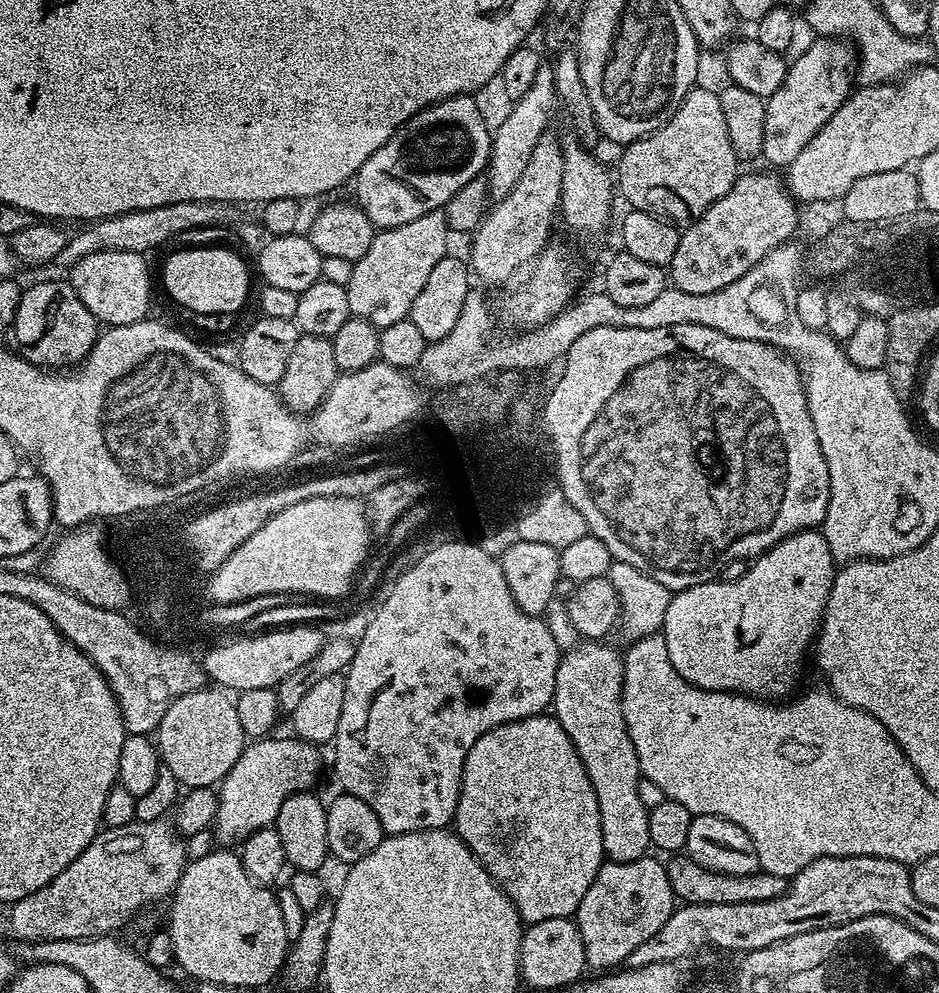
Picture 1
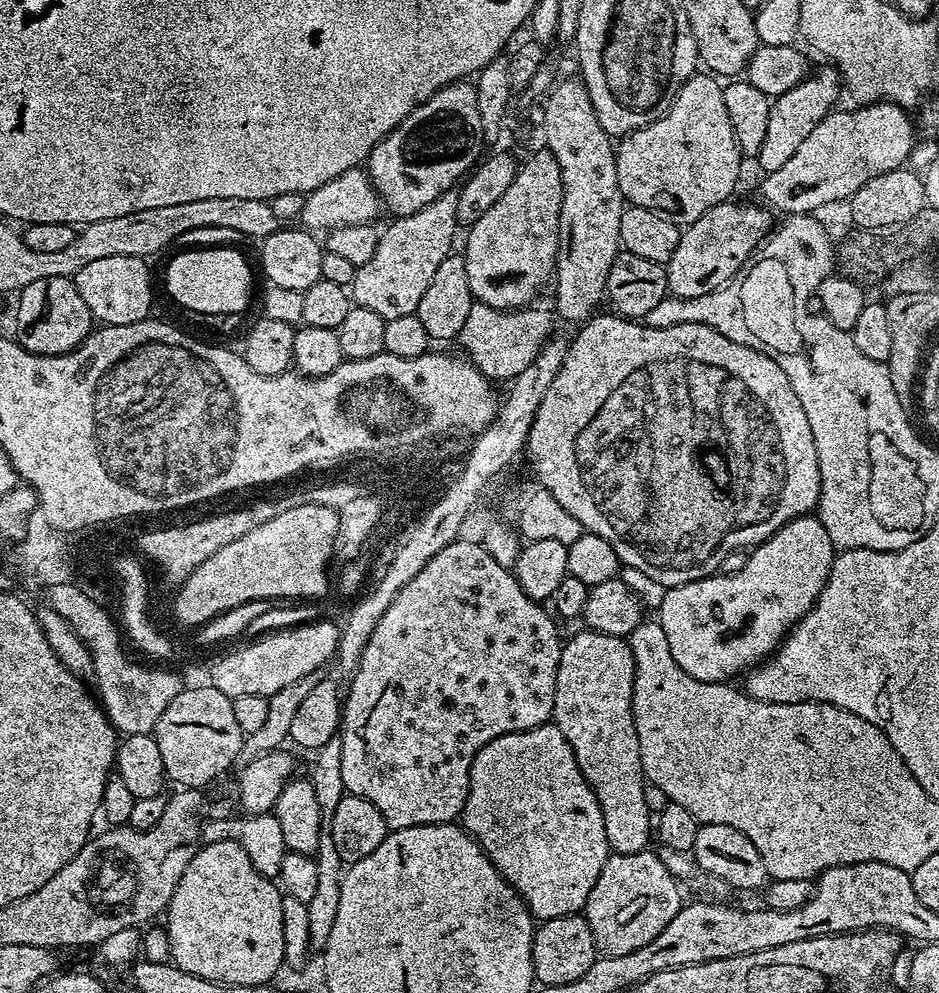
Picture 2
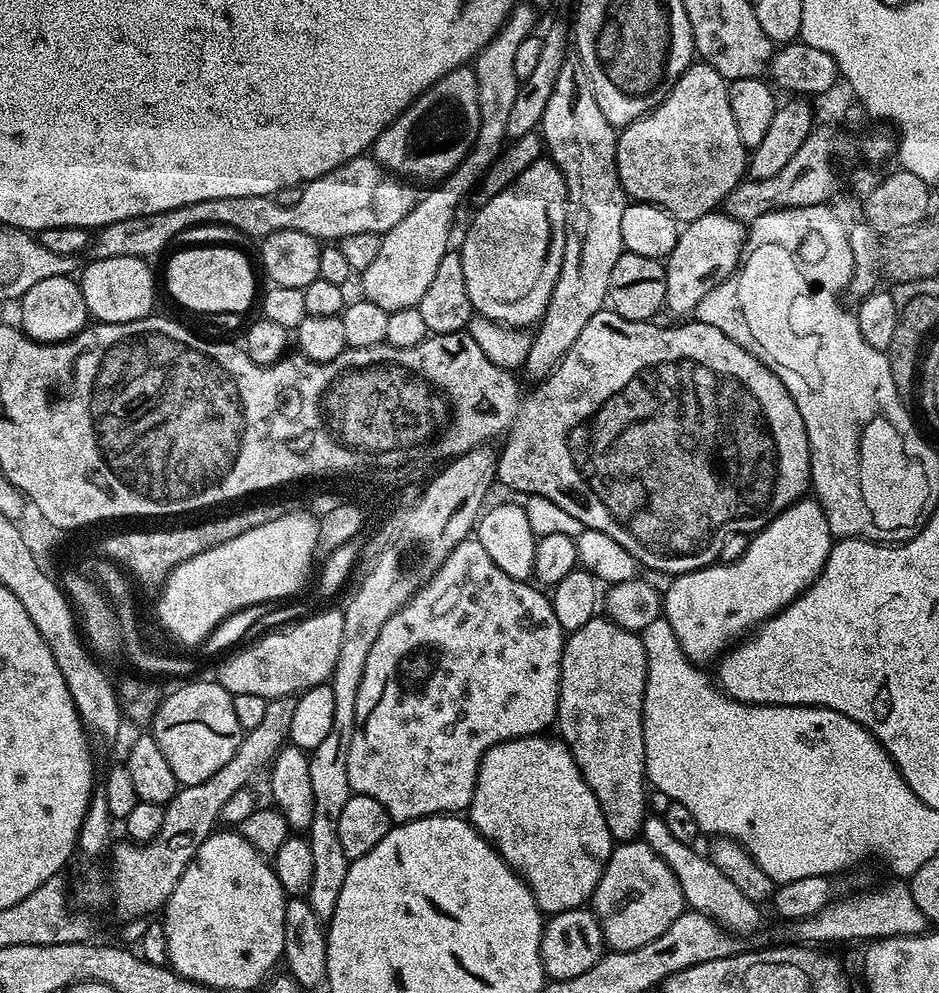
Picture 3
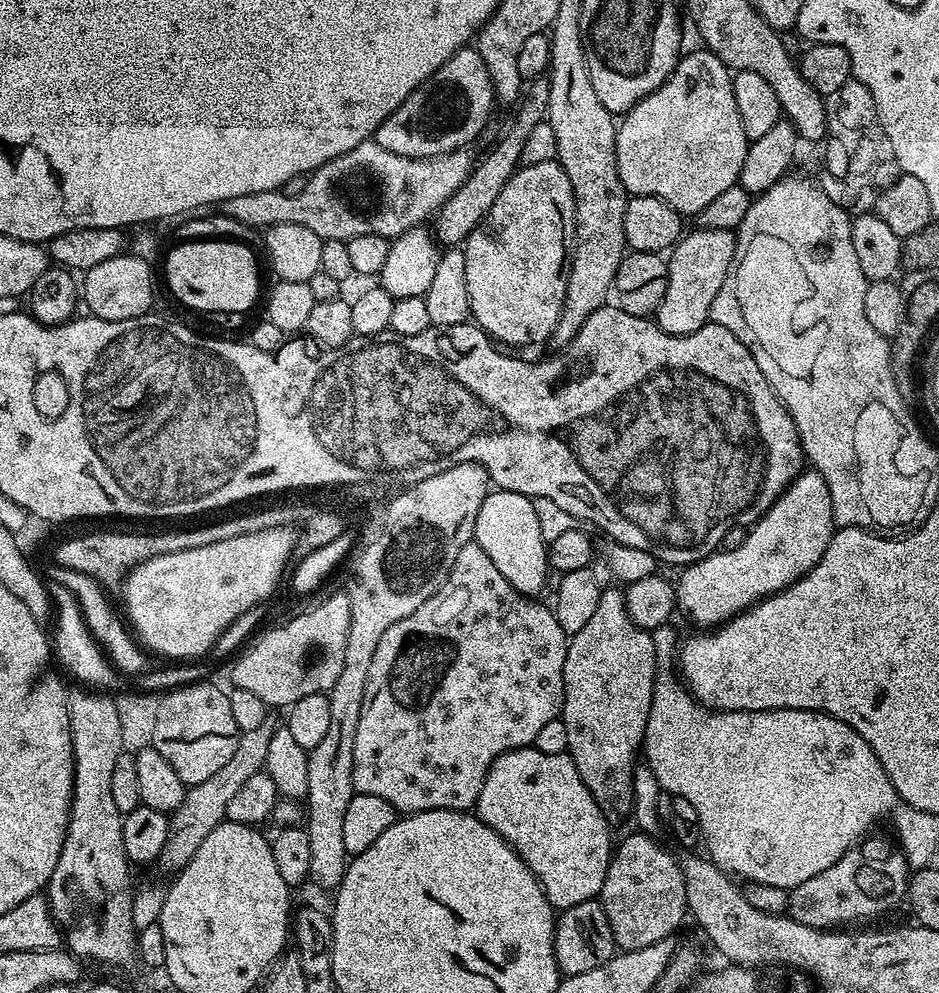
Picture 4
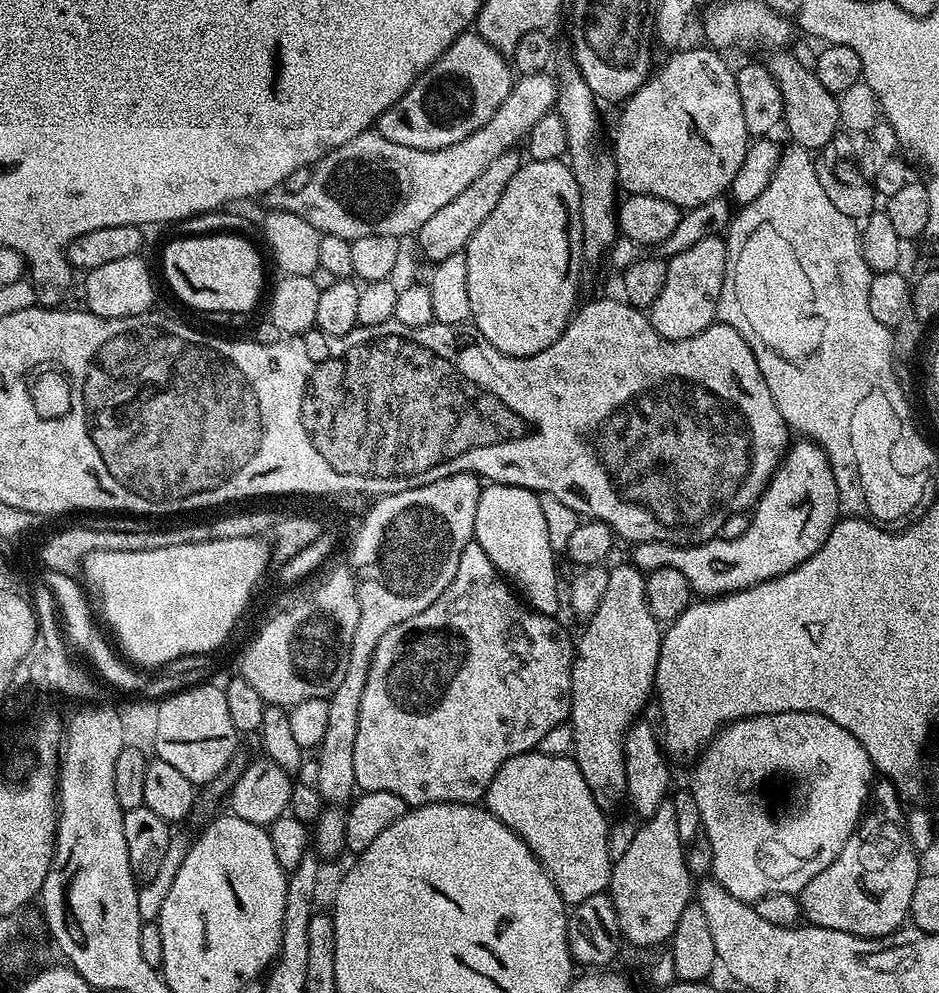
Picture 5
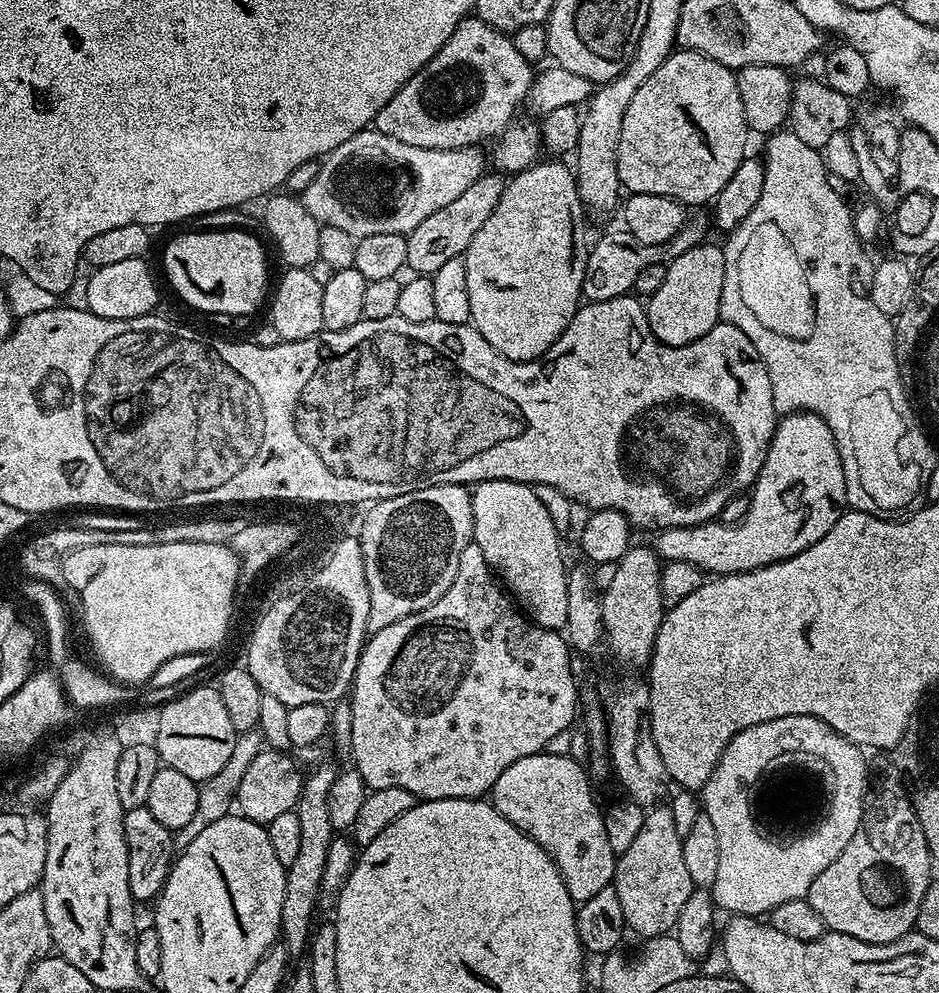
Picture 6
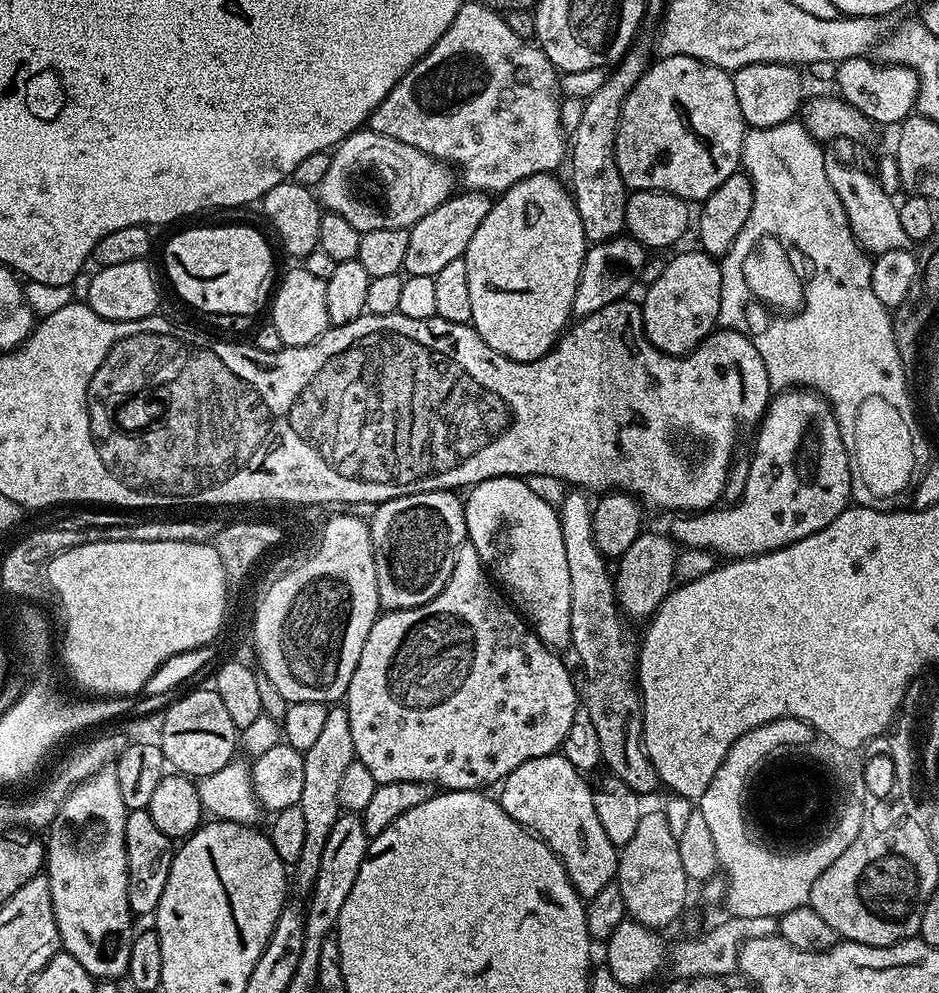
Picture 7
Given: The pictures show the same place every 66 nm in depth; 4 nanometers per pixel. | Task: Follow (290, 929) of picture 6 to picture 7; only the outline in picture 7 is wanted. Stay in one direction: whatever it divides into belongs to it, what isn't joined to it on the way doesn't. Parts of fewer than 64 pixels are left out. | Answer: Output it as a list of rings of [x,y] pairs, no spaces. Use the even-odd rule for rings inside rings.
[[[329,707],[326,722],[320,737],[304,752],[306,770],[302,777],[302,798],[300,809],[306,821],[306,839],[302,845],[302,854],[298,854],[298,862],[294,865],[294,884],[304,890],[311,889],[318,878],[318,866],[322,863],[322,849],[330,839],[330,830],[334,830],[334,822],[342,814],[340,808],[340,787],[344,784],[344,775],[348,767],[354,764],[356,751],[354,738],[350,735],[350,718],[347,707]]]

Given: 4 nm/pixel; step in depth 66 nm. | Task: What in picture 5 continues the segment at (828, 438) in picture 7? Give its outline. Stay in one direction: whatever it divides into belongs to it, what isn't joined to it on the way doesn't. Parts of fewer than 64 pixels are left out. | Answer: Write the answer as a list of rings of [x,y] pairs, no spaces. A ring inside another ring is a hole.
[[[800,438],[789,447],[785,457],[776,468],[776,473],[768,483],[760,499],[751,509],[751,520],[746,534],[733,541],[721,538],[707,540],[705,544],[691,546],[668,546],[663,549],[663,563],[677,568],[685,575],[691,591],[700,598],[726,596],[729,592],[740,592],[755,584],[766,582],[775,576],[794,570],[810,554],[814,554],[826,542],[830,530],[836,521],[841,519],[840,499],[838,498],[838,482],[834,482],[834,470],[830,466],[828,456],[807,438]]]

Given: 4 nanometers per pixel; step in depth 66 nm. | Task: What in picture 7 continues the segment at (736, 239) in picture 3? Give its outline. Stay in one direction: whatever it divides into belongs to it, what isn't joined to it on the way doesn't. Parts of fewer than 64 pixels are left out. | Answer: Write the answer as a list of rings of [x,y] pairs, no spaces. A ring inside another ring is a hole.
[[[703,250],[680,252],[664,265],[661,276],[647,285],[642,299],[644,333],[667,356],[685,356],[692,352],[717,327],[722,302],[722,274],[717,257]]]

